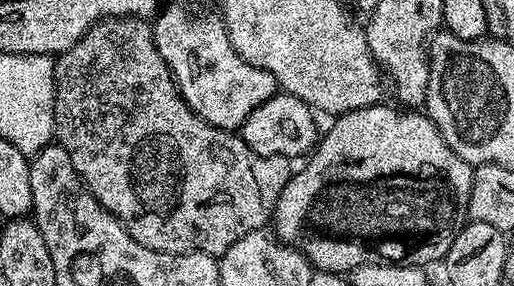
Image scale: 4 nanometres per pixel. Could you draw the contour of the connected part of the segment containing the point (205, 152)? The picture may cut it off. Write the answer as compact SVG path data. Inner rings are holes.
M115 16L105 18L97 22L92 29L85 34L70 50L60 53L55 57L56 69L56 101L54 102L54 133L55 143L60 144L70 154L70 162L74 162L74 170L82 178L82 182L94 194L94 198L108 211L115 220L120 221L142 246L146 246L155 252L165 252L175 256L185 256L188 252L201 252L207 256L221 257L238 238L242 238L251 232L261 231L264 224L269 223L270 217L276 211L276 203L286 190L286 182L292 177L294 171L293 161L286 156L260 156L250 146L246 146L243 135L236 132L227 132L224 128L214 126L206 122L182 98L176 81L172 79L172 72L168 69L168 63L158 54L158 46L152 37L152 24L147 19L134 16Z

